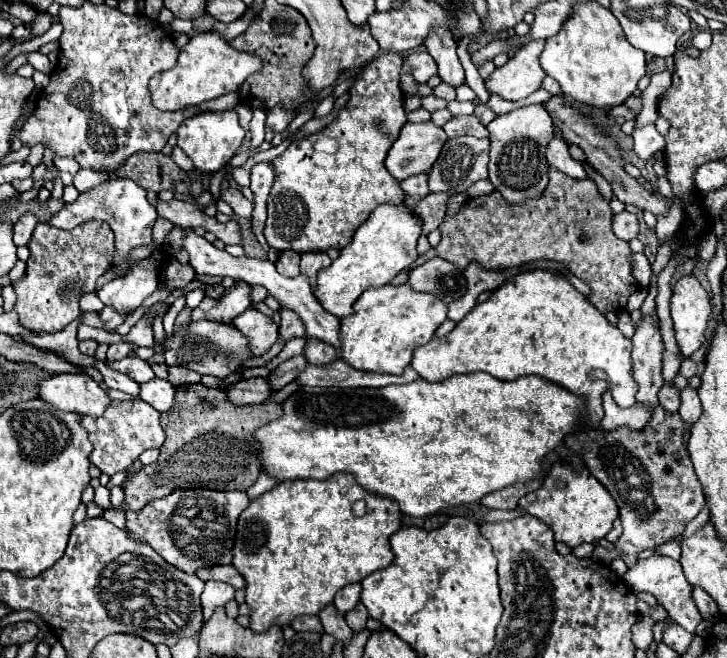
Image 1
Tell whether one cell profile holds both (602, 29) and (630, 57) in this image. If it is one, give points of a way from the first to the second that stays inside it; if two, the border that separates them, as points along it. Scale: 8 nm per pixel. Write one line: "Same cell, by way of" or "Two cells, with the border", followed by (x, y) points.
Same cell, by way of (613, 42)

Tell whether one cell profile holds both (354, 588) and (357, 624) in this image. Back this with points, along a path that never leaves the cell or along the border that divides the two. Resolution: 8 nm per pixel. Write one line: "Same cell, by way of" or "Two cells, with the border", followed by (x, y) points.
Two cells, with the border (344, 614), (347, 611), (351, 611), (351, 609), (355, 607), (357, 603), (360, 602)

